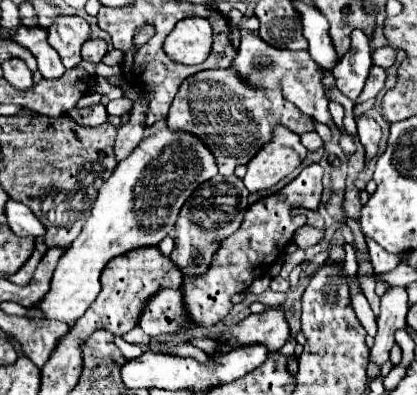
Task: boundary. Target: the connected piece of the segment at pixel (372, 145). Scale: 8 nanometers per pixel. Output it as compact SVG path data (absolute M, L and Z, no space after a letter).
M359 116L357 118L357 134L359 140L365 148L365 166L371 162L371 158L377 154L379 150L379 140L381 140L381 126L367 116Z

